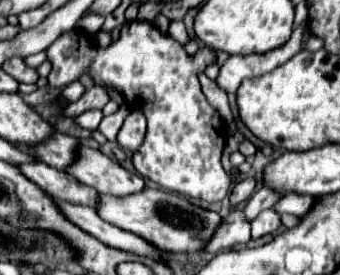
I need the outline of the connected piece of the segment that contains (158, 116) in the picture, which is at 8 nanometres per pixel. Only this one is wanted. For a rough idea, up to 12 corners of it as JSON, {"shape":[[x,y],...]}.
{"shape":[[125,22],[47,48],[49,84],[89,68],[147,118],[135,170],[207,202],[229,194],[227,126],[199,74],[215,50]]}

